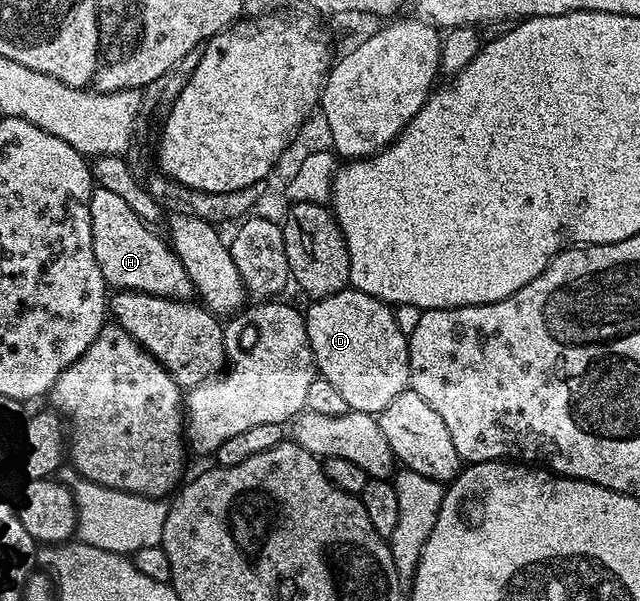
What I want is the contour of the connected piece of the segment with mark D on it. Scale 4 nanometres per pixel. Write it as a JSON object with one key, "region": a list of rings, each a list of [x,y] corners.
{"region":[[[348,286],[343,292],[320,298],[309,306],[311,308],[307,307],[304,315],[317,375],[332,382],[332,387],[343,396],[344,402],[348,402],[350,411],[380,413],[384,410],[384,406],[388,406],[388,402],[392,402],[392,398],[396,398],[396,394],[409,389],[408,346],[410,341],[404,333],[400,332],[400,327],[396,326],[394,308],[391,305]]]}

